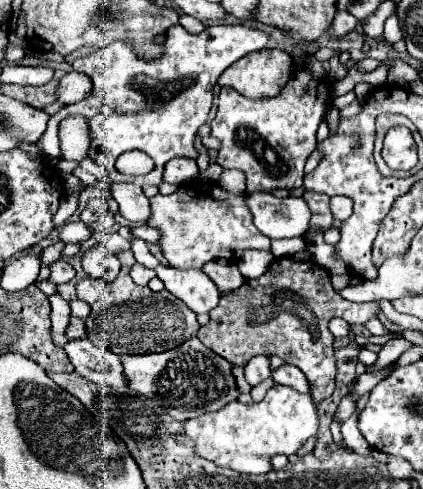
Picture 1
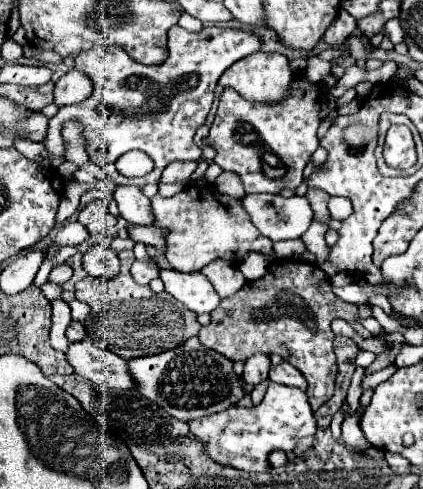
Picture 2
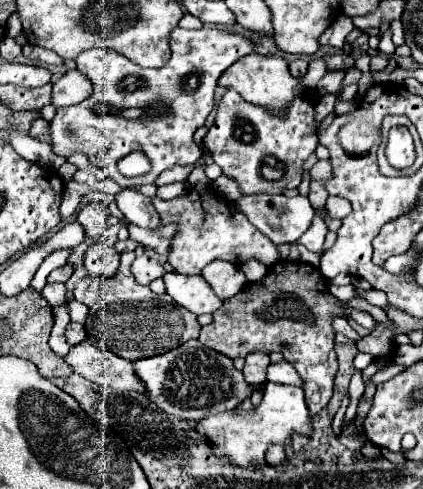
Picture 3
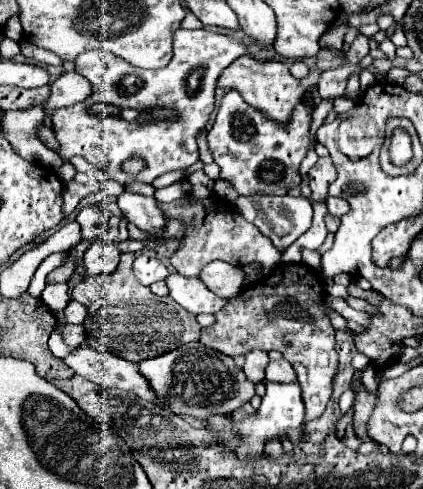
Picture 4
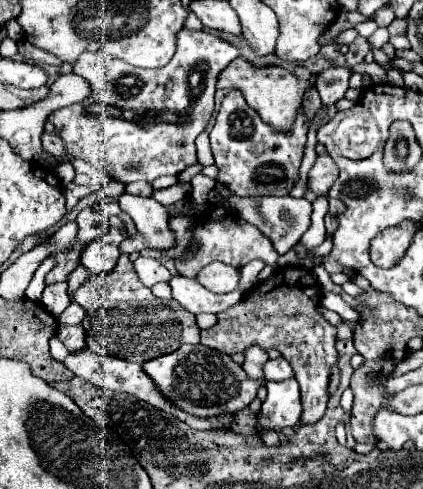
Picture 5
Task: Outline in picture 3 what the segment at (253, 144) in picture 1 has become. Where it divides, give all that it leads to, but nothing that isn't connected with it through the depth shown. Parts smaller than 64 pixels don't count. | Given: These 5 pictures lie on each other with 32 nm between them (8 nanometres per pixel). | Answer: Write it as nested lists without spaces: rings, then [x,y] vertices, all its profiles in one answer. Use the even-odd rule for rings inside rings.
[[[304,88],[285,116],[274,116],[262,106],[246,102],[236,90],[226,90],[218,104],[214,128],[208,130],[204,144],[222,168],[222,174],[238,180],[244,194],[282,194],[286,188],[300,184],[302,166],[318,146],[316,102],[316,90]]]

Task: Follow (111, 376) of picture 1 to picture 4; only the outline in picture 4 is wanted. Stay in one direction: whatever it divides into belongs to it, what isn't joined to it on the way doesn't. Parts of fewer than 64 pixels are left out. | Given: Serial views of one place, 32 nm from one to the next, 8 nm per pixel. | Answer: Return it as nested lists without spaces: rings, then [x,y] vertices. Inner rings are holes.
[[[80,344],[74,348],[64,362],[74,370],[74,374],[98,384],[100,388],[118,388],[138,394],[150,402],[156,402],[152,390],[144,376],[140,376],[134,362],[122,360],[120,356],[98,352],[90,344]]]

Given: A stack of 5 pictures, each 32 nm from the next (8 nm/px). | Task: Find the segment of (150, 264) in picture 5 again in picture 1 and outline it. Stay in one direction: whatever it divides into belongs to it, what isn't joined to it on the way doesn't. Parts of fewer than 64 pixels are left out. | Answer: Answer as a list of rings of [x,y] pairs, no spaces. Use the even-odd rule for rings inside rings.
[[[134,264],[132,270],[130,270],[130,276],[138,286],[148,286],[148,282],[156,276],[156,272],[152,268],[142,266],[142,264]]]

